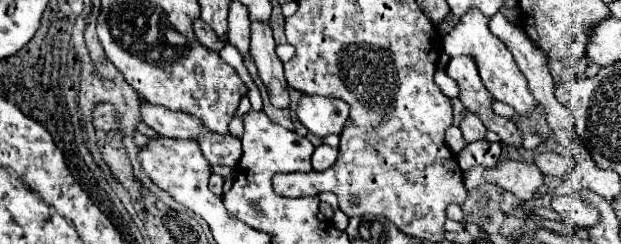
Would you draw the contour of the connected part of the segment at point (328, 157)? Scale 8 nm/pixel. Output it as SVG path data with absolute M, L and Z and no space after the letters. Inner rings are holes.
M322 144L312 154L312 168L318 170L318 172L320 170L328 170L334 164L336 156L338 156L338 148L330 148L330 146Z

